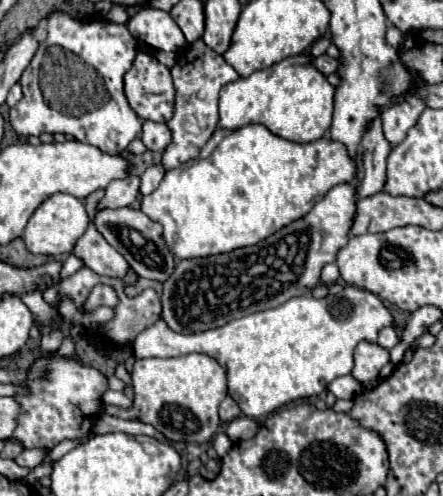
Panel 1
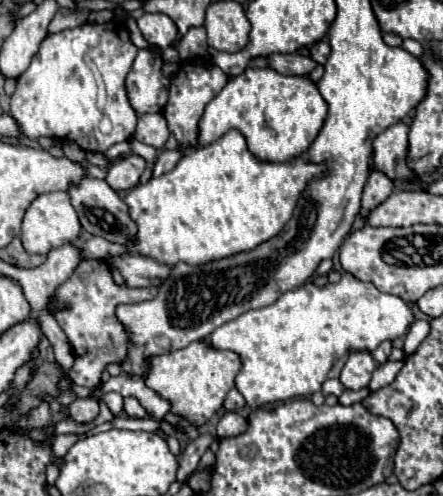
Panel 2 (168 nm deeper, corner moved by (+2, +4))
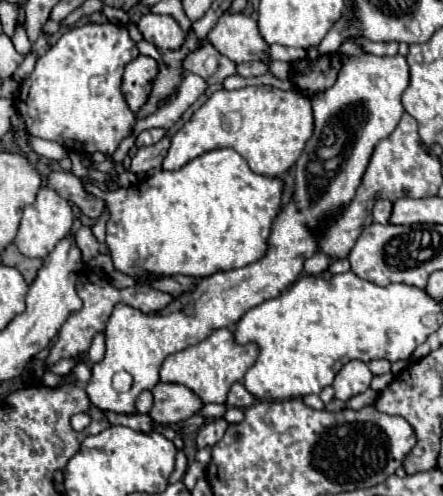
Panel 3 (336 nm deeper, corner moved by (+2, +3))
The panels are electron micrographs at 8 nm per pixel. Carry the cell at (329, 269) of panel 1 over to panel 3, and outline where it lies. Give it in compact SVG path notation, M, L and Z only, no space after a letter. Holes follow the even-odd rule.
M314 253L304 261L304 271L308 275L320 275L328 269L328 257L324 253Z

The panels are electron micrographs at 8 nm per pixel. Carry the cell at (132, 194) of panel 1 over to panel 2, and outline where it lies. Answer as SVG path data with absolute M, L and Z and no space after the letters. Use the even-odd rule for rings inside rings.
M128 156L110 166L106 182L116 192L126 192L140 184L140 176L146 170L146 162L140 156Z

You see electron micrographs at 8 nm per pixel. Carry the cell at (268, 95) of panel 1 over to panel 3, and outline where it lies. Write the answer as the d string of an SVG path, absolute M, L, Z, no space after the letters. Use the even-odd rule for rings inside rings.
M270 85L244 87L236 91L214 91L190 121L172 137L172 145L162 163L164 169L180 169L198 155L232 147L238 151L250 169L264 177L286 173L300 157L306 141L312 137L314 117L310 99L298 91L282 91Z

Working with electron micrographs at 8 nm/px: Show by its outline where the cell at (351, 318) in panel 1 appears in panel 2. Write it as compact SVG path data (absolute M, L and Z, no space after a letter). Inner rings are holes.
M342 274L338 284L326 284L324 288L318 288L312 282L306 282L300 288L284 292L270 306L240 314L236 320L216 328L208 336L208 344L216 350L232 350L240 356L242 368L236 376L236 388L244 396L248 408L256 410L268 402L312 396L322 388L324 380L340 376L350 352L374 352L380 342L404 336L412 322L412 310L402 298L380 292L372 282L362 282L352 274Z

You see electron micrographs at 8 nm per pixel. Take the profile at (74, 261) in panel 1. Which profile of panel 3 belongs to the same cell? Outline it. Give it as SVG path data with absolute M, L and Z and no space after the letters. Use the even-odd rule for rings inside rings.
M230 147L208 151L178 171L154 171L154 175L146 181L110 193L98 189L92 181L82 179L82 183L86 193L96 195L110 209L110 219L106 223L106 245L110 249L112 263L116 271L130 275L136 283L172 275L192 275L202 279L214 275L218 269L236 269L238 265L258 261L258 257L266 253L266 241L270 237L272 221L280 211L284 187L284 183L276 177L252 173L244 157Z

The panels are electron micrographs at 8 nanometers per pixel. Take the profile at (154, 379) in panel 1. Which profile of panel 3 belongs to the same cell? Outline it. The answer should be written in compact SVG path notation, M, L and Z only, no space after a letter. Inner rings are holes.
M222 327L222 329L214 329L204 341L168 355L160 369L160 381L182 383L190 387L194 393L198 393L204 403L226 403L226 395L232 383L242 381L246 371L254 365L256 357L258 357L256 343L240 345L234 339L234 331Z

